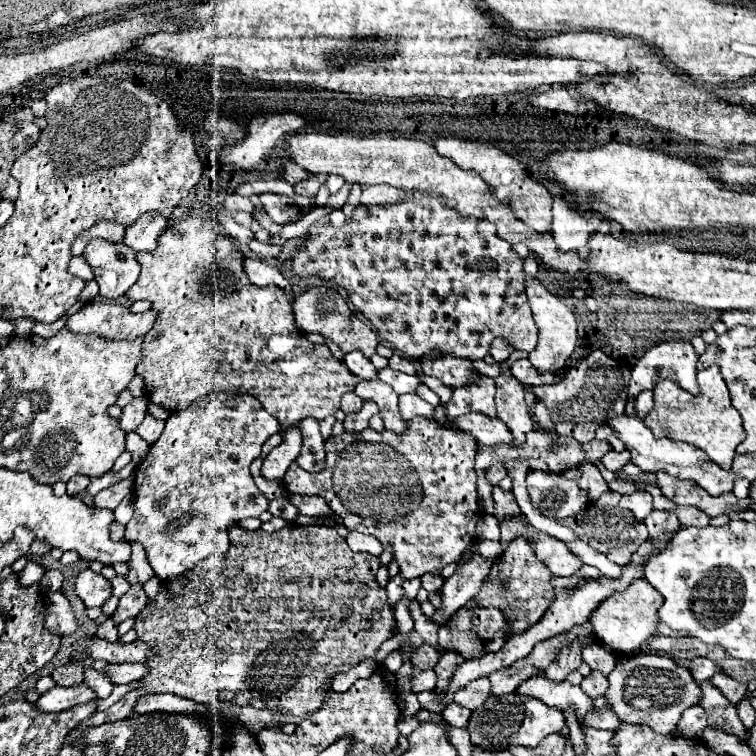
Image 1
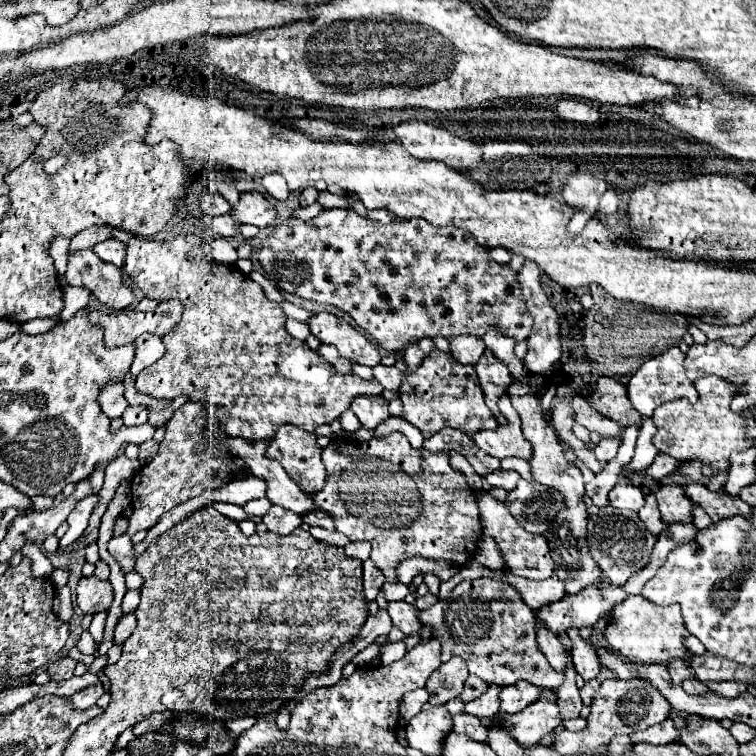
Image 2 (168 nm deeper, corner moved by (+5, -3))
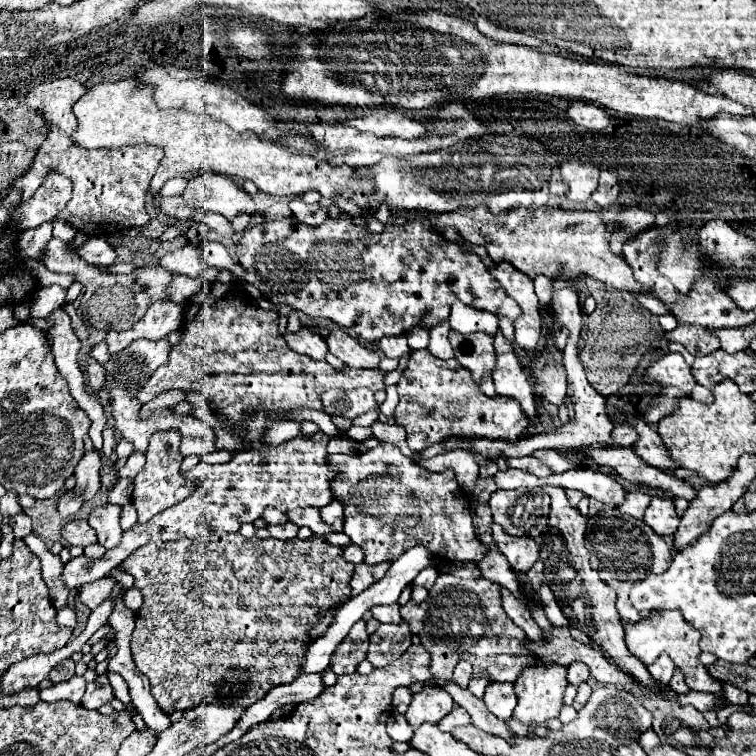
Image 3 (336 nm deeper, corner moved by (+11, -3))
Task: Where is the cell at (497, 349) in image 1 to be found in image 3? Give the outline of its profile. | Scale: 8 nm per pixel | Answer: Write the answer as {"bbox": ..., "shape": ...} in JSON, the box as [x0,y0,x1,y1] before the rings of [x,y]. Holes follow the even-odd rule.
{"bbox":[449,301,499,335],"shape":[[[455,301],[451,307],[451,315],[449,315],[449,323],[451,329],[457,333],[475,333],[475,331],[485,331],[489,335],[495,335],[499,323],[497,323],[497,315],[493,313],[485,313],[485,311],[477,311],[469,305],[463,305],[461,301]]]}

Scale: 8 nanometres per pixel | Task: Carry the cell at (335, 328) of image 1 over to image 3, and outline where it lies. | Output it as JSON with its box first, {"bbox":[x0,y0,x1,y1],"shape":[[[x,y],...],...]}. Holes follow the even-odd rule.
{"bbox":[327,329,379,369],"shape":[[[343,329],[331,331],[327,339],[329,351],[339,357],[349,367],[361,367],[361,369],[375,369],[379,365],[379,355],[367,347],[363,347],[357,339],[349,337]]]}

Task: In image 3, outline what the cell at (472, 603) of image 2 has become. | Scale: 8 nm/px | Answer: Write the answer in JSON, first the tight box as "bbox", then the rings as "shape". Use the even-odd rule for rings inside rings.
{"bbox":[401,573,535,739],"shape":[[[441,573],[425,601],[407,601],[407,605],[401,605],[401,617],[429,651],[429,669],[433,679],[439,681],[457,705],[471,713],[471,723],[487,733],[511,739],[513,733],[507,729],[505,721],[499,721],[497,717],[493,719],[481,699],[452,682],[453,667],[463,659],[473,665],[475,675],[487,671],[493,681],[515,681],[521,667],[535,663],[535,657],[527,653],[527,635],[505,615],[501,607],[499,589],[501,585],[487,579],[459,579],[455,575]]]}

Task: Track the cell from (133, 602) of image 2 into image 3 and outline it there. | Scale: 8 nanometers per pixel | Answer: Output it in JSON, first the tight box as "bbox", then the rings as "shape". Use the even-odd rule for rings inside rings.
{"bbox":[123,587,143,613],"shape":[[[131,587],[131,589],[127,589],[125,591],[125,597],[123,597],[123,601],[125,601],[125,605],[135,613],[139,607],[141,607],[141,601],[143,601],[143,597],[141,597],[141,591],[139,589],[135,589],[135,587]]]}

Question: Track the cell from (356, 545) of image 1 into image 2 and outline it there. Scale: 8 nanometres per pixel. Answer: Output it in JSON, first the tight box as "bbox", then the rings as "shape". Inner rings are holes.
{"bbox":[345,543,371,561],"shape":[[[349,543],[345,545],[345,555],[347,557],[357,557],[361,561],[369,559],[369,553],[371,553],[371,545],[367,543]]]}

